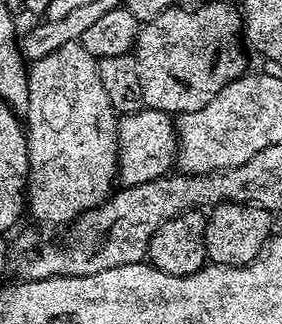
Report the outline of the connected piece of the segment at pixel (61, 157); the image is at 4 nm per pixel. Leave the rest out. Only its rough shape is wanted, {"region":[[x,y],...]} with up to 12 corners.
{"region":[[98,58],[28,69],[28,213],[69,226],[116,189]]}

